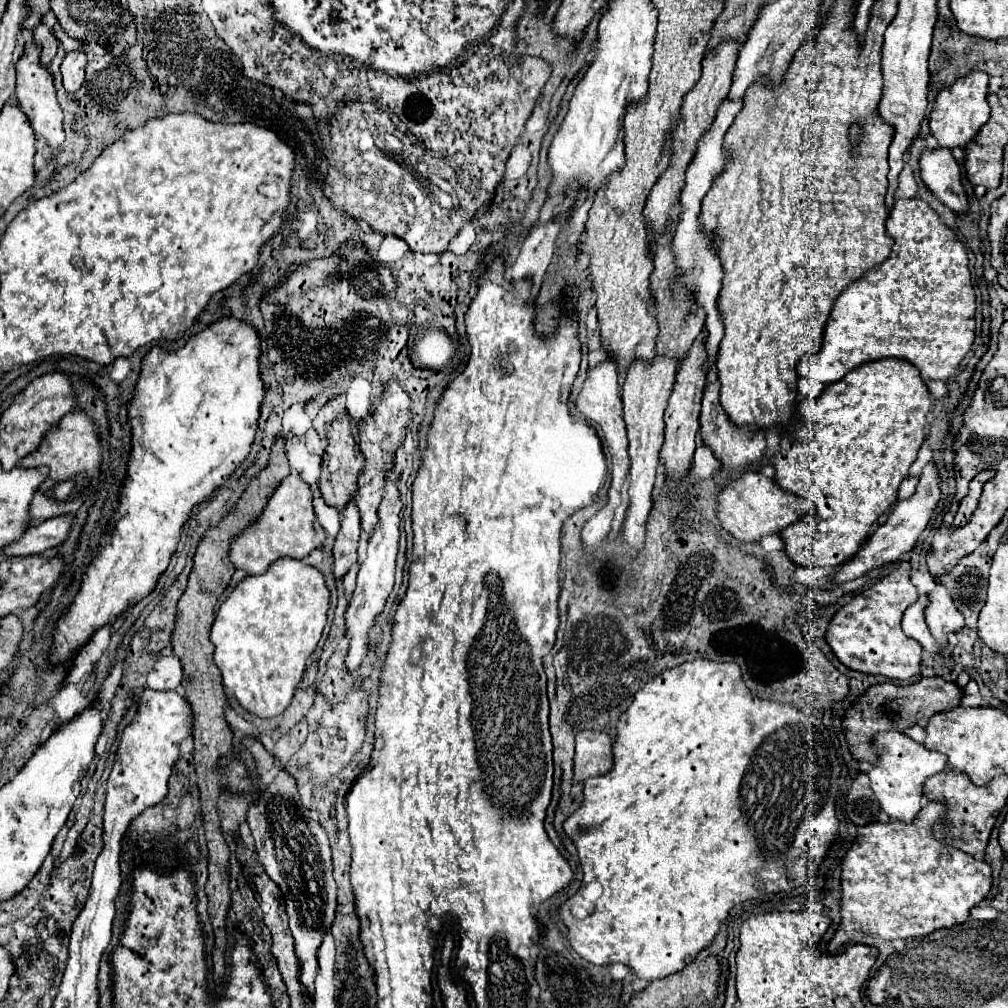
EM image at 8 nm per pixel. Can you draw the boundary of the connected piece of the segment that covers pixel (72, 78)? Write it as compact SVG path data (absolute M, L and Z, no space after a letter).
M80 50L68 52L60 70L62 70L62 80L66 92L76 92L82 82L84 82L84 66L86 66L86 56Z

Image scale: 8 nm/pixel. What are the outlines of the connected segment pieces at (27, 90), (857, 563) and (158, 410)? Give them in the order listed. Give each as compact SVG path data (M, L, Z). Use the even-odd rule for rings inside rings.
M28 40L26 50L22 58L18 60L18 86L16 86L16 98L22 108L22 112L28 116L30 126L34 128L36 136L44 138L50 148L60 148L64 142L64 130L62 130L62 110L56 100L56 90L52 84L52 76L48 70L44 70L38 62L40 46L34 40Z
M928 462L922 470L922 476L920 476L920 482L916 486L916 492L908 498L908 500L900 500L894 508L894 512L888 516L888 520L864 542L864 546L858 550L858 554L842 568L842 572L834 578L836 582L848 582L848 580L854 580L858 576L862 576L864 572L872 570L872 568L878 568L886 562L896 562L902 554L910 552L918 540L918 536L924 532L924 528L928 526L932 514L934 514L934 508L936 504L940 502L942 498L942 492L940 492L940 472L938 472L938 466L936 462Z
M234 316L212 322L202 332L178 348L154 346L142 358L142 372L136 384L134 400L128 408L132 424L132 458L128 478L120 492L120 506L100 539L98 556L86 570L82 588L76 594L68 612L58 620L52 654L64 662L70 652L78 650L104 624L114 622L124 610L146 598L160 574L168 568L176 552L182 526L194 506L202 504L216 488L220 488L250 454L254 434L258 430L260 406L266 396L266 386L260 374L260 336L254 326Z

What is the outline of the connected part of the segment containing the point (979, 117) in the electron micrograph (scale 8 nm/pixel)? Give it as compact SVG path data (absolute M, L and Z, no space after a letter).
M970 72L964 78L958 78L952 86L944 88L932 106L930 112L930 130L932 136L938 140L940 146L944 148L964 148L968 146L980 132L980 128L988 122L990 118L990 108L988 108L988 74L986 72Z

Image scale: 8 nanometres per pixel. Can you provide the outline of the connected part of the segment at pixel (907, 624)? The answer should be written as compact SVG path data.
M926 594L918 596L918 600L904 612L904 620L902 620L902 630L918 640L922 644L924 650L936 654L938 652L938 642L932 638L928 626L926 626L926 620L924 620L924 610L926 610L926 602L930 602L930 598Z

